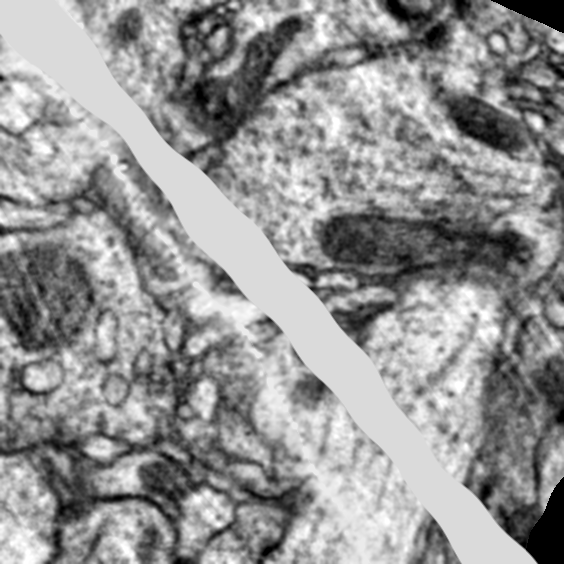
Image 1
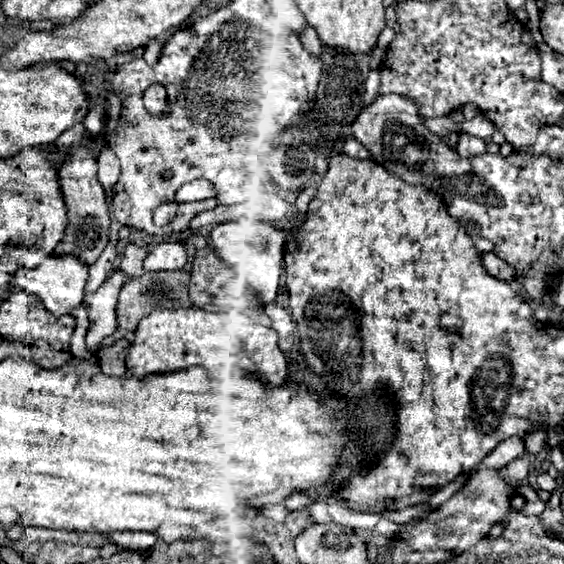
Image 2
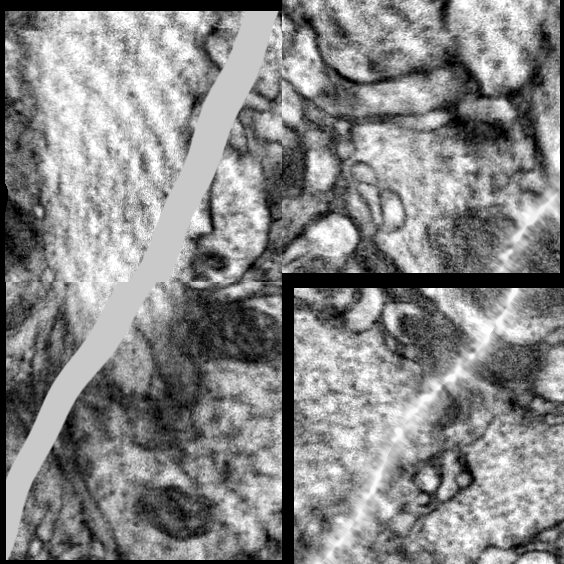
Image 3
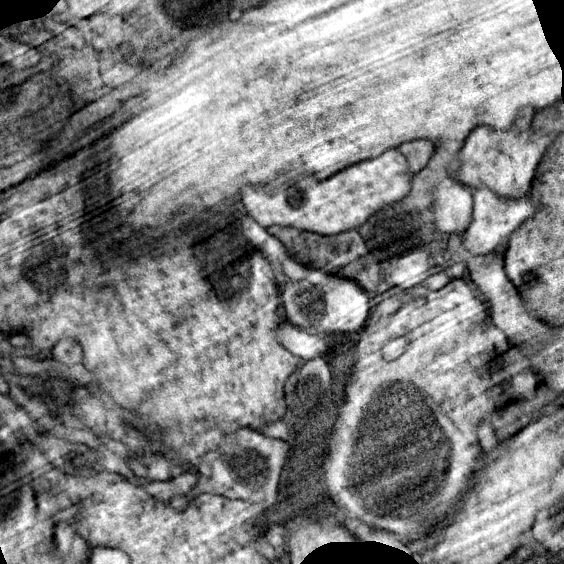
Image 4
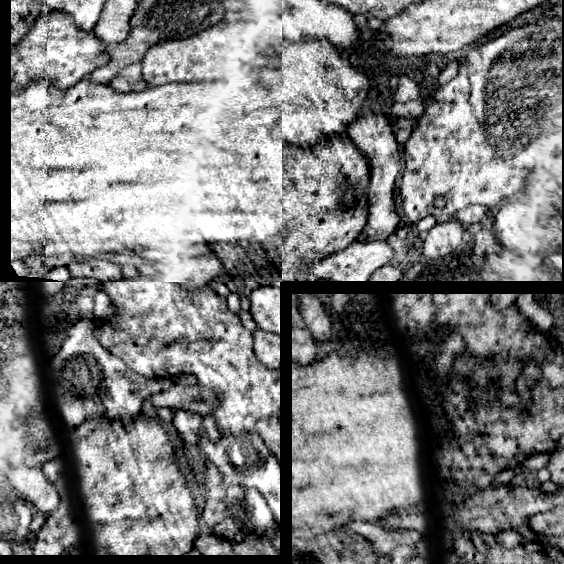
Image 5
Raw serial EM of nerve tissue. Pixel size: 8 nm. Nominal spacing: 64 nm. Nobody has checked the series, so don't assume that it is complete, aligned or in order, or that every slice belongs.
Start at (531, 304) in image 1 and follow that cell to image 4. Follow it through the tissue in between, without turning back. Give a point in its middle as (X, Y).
(112, 73)

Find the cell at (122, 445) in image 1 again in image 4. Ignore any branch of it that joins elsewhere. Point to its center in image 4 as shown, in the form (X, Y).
(501, 344)

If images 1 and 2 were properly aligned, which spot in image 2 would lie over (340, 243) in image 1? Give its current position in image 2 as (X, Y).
(325, 316)

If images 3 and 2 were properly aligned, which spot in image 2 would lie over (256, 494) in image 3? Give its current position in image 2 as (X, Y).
(475, 304)

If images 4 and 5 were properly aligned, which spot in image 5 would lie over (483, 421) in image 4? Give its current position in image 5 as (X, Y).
(446, 79)

